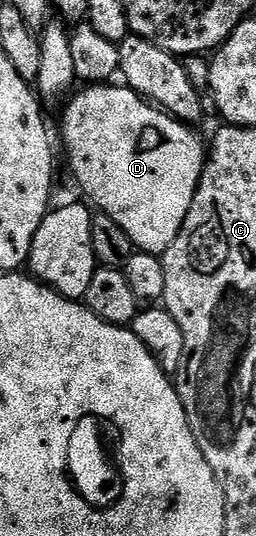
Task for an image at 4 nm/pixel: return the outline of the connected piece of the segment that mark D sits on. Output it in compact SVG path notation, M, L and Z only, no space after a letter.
M101 84L99 86L88 86L79 94L73 93L67 99L64 110L64 150L68 153L68 158L72 161L72 174L76 177L76 182L82 189L88 193L87 201L99 213L110 216L110 220L114 220L121 226L122 232L126 232L126 236L130 236L133 247L137 251L146 254L155 254L162 256L170 248L170 244L174 244L174 240L178 236L178 232L182 228L182 224L186 220L186 216L190 212L190 204L196 195L196 189L200 183L200 177L204 171L206 161L206 142L195 134L193 127L187 122L180 122L171 114L155 107L151 102L140 97L134 91L128 89L127 85L119 84Z

